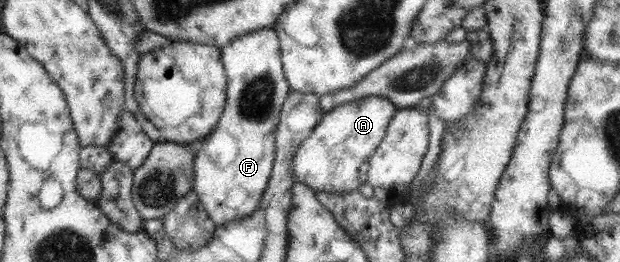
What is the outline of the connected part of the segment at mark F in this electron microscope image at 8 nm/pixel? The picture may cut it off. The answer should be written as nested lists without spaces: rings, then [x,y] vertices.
[[[263,28],[246,33],[224,45],[221,60],[227,77],[226,104],[216,129],[202,140],[194,151],[194,186],[193,190],[208,216],[216,226],[222,226],[242,217],[249,217],[260,206],[264,196],[275,159],[275,140],[279,124],[279,114],[288,94],[289,82],[284,77],[281,48],[274,28]]]

